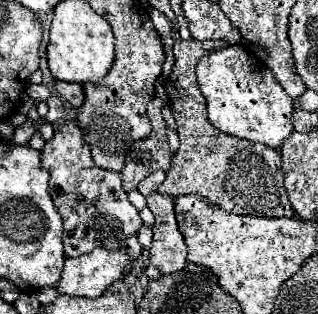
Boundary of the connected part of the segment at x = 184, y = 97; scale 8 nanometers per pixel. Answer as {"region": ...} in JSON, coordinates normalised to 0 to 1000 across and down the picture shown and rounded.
{"region":[[[591,124],[591,131],[560,131],[547,137],[547,175],[553,175],[553,201],[547,201],[547,226],[528,239],[516,277],[528,296],[528,328],[541,347],[541,366],[553,379],[560,398],[560,436],[566,436],[566,475],[541,506],[541,532],[522,551],[522,576],[491,602],[509,621],[591,621],[591,615],[616,615],[654,634],[654,646],[698,659],[717,678],[742,678],[742,685],[792,685],[792,691],[918,691],[925,672],[906,646],[899,627],[899,602],[893,602],[893,551],[881,538],[881,481],[836,468],[824,455],[792,455],[780,443],[748,443],[730,430],[711,430],[698,417],[686,417],[679,404],[667,404],[667,392],[648,373],[648,315],[623,283],[616,264],[616,207],[629,188],[642,188],[654,169],[686,162],[711,150],[704,131],[616,131],[616,124]]]}

